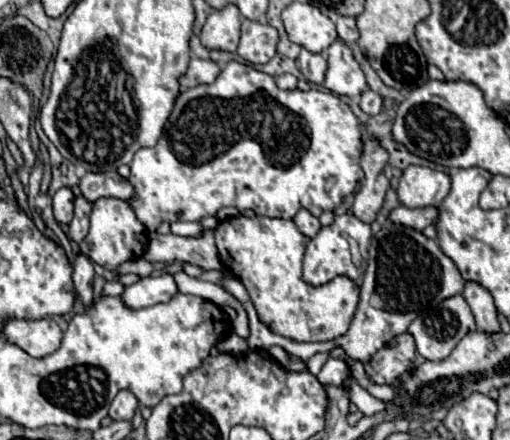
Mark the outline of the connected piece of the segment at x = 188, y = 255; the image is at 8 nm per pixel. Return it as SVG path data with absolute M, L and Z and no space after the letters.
M204 229L198 237L180 237L174 233L150 233L150 245L144 253L146 261L190 261L202 269L218 269L220 259L214 245L214 229Z

